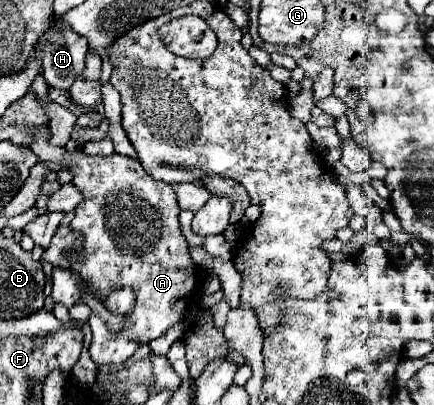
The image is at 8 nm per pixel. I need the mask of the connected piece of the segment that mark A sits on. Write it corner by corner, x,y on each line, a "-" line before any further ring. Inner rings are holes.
32,126
32,142
28,148
44,162
58,162
66,170
72,172
72,184
82,192
84,200
76,206
76,218
72,220
72,230
80,232
84,236
84,262
72,264
72,270
78,272
90,286
90,290
98,296
106,296
112,288
124,288
130,286
136,292
136,308
132,314
128,314
128,324
122,332
112,334
108,326
102,326
102,320
98,316
90,316
88,324
94,332
94,340
90,346
90,356
96,364
122,364
128,356
134,354
134,348
142,342
150,342
164,334
172,324
176,324
186,312
190,298
200,288
200,276
198,268
192,262
192,258
186,252
186,238
180,230
178,214
180,206
176,202
176,194
170,184
158,182
152,176
146,174
146,170
140,166
136,158
112,154
112,156
86,156
80,148
74,152
68,152
66,146
54,146
50,140
50,128
48,126

